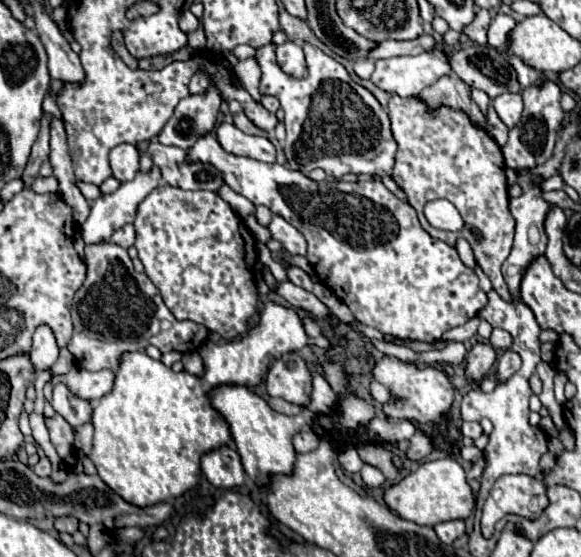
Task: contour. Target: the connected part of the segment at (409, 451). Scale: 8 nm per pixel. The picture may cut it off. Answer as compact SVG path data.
M415 433L415 435L409 439L409 447L405 449L405 455L407 455L407 459L419 461L419 459L427 457L431 451L433 451L431 437L427 437L425 433Z

